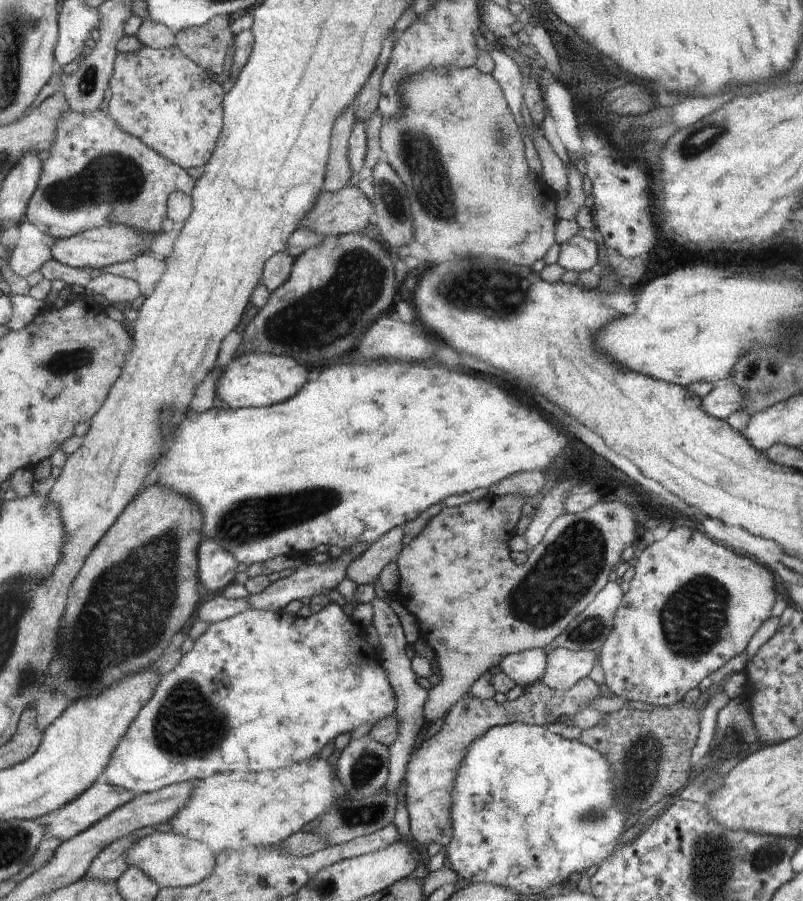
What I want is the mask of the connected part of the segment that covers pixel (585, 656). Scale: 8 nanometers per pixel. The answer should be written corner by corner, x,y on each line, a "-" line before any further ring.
557,647
547,656
544,675
534,683
565,692
575,687
580,678
588,677
594,664
596,656
591,651
570,651

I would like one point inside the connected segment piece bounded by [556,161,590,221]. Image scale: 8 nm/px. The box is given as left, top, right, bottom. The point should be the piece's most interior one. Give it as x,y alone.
569,206

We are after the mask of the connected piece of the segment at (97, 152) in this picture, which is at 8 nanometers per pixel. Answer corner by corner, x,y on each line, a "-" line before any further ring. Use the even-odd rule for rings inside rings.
73,109
66,112
59,121
54,146
49,151
51,156
43,164
43,177
31,201
27,220
56,240
109,225
125,225
151,233
152,237
161,236
171,226
171,197
179,191
193,194
198,182
188,170
172,163
144,140
126,132
110,112
84,113

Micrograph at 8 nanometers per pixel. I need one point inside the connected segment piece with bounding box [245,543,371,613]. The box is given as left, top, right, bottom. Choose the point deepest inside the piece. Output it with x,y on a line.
312,580

